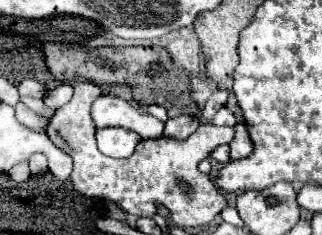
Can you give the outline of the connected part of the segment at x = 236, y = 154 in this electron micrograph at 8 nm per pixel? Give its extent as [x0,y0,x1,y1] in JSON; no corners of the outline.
[230,123,254,161]

